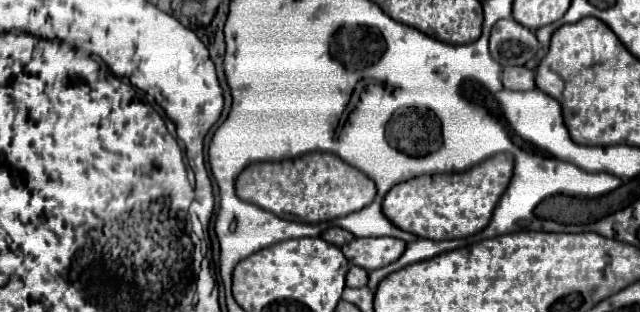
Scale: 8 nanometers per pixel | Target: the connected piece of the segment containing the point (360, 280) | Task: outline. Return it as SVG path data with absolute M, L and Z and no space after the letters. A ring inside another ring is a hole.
M350 266L346 274L346 286L348 288L362 288L368 282L368 272L358 266Z

